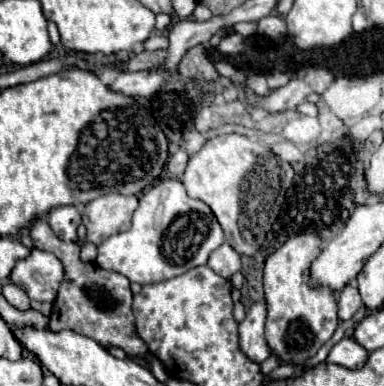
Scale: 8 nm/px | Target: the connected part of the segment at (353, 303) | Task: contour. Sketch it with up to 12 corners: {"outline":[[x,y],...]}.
{"outline":[[355,282],[339,294],[339,318],[349,320],[361,306]]}

